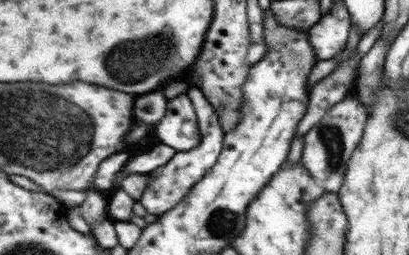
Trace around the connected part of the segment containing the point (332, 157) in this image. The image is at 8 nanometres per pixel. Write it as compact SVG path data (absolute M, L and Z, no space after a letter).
M349 92L342 101L334 103L334 107L322 117L320 124L303 137L303 153L301 165L308 173L319 182L328 192L339 193L343 188L348 161L363 137L367 121L366 107L360 103L360 99Z

